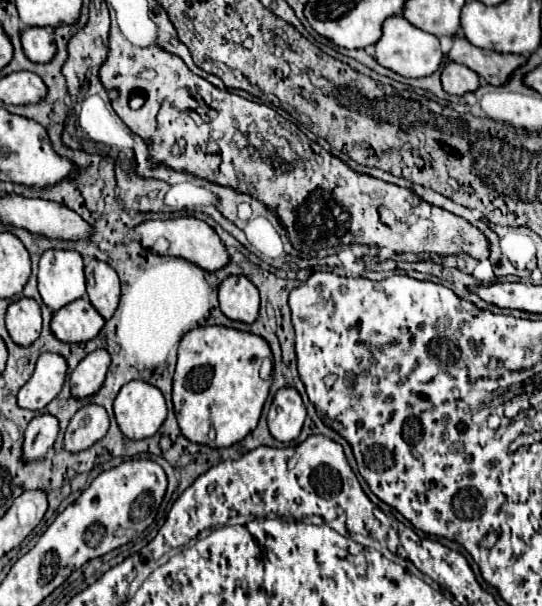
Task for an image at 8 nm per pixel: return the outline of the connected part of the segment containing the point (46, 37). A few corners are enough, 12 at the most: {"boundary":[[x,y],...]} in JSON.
{"boundary":[[49,27],[19,31],[23,53],[47,63],[55,53]]}

